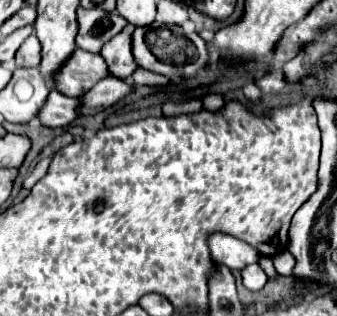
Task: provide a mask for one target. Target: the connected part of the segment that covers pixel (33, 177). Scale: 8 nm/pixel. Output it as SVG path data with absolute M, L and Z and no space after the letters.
M42 159L42 161L38 161L36 163L36 167L32 169L32 173L24 179L24 189L32 189L44 175L46 175L46 169L48 169L48 163L50 163L50 159Z

